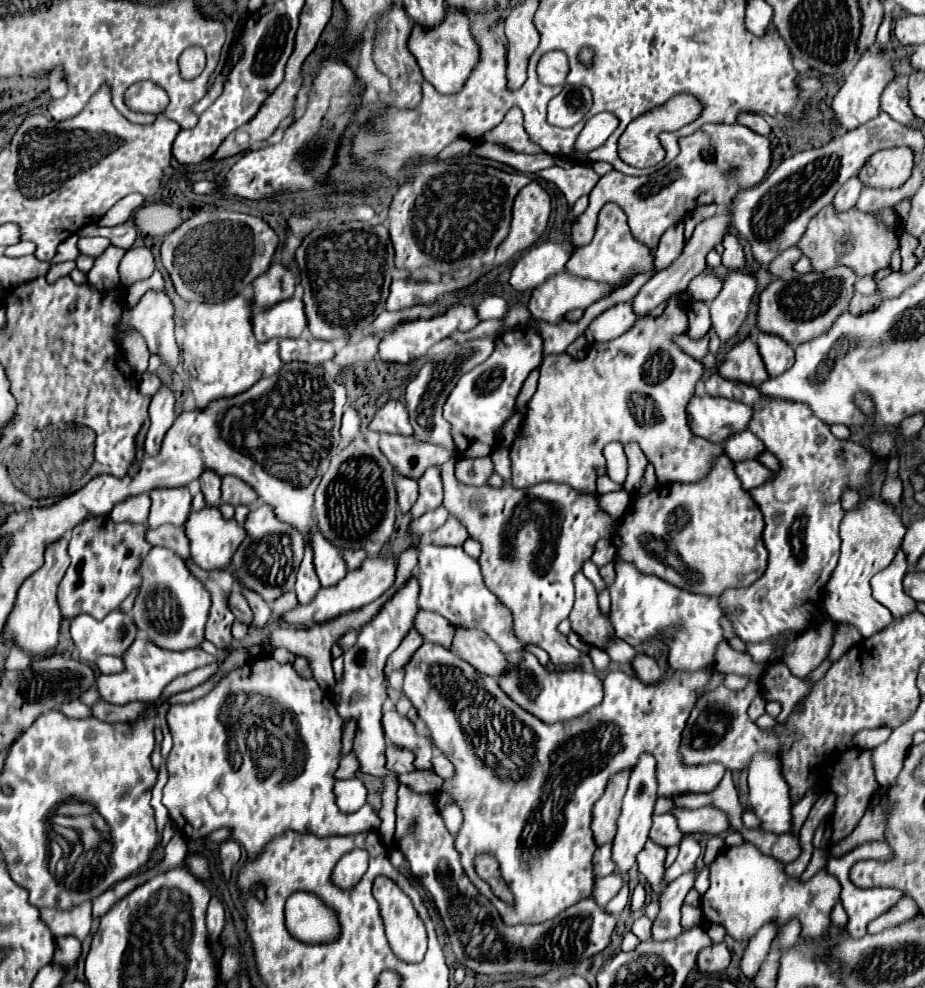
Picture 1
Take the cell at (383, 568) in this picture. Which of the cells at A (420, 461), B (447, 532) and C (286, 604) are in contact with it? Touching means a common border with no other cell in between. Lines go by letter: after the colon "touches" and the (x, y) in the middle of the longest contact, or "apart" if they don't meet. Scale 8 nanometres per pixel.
A: apart
B: apart
C: touches (287, 611)

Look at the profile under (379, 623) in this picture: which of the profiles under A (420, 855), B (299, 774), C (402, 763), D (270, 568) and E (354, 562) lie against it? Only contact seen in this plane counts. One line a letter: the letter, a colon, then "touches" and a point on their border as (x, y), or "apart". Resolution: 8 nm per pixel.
A: touches (395, 816)
B: touches (337, 713)
C: touches (385, 762)
D: apart
E: apart

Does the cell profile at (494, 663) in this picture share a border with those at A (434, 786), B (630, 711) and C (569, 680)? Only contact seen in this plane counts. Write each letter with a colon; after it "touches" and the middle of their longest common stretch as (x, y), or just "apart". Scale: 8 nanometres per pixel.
A: apart
B: touches (473, 665)
C: touches (505, 673)

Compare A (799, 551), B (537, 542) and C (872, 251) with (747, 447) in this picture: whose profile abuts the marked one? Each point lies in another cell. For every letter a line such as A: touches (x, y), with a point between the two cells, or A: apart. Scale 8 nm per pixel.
A: touches (758, 437)
B: apart
C: apart

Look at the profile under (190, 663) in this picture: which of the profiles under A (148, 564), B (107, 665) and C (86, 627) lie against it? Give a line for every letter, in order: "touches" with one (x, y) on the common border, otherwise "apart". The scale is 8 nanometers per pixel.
A: touches (166, 648)
B: touches (115, 673)
C: touches (131, 645)

